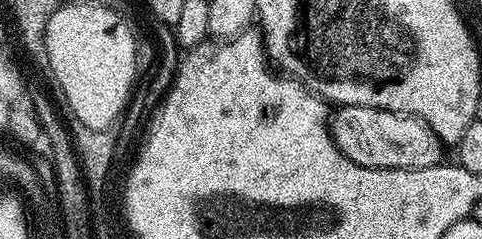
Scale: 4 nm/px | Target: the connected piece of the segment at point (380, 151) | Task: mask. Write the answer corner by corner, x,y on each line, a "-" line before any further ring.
361,105
339,106
329,120
329,133
348,159
371,169
396,169
406,172
433,170
443,160
443,142
421,117

